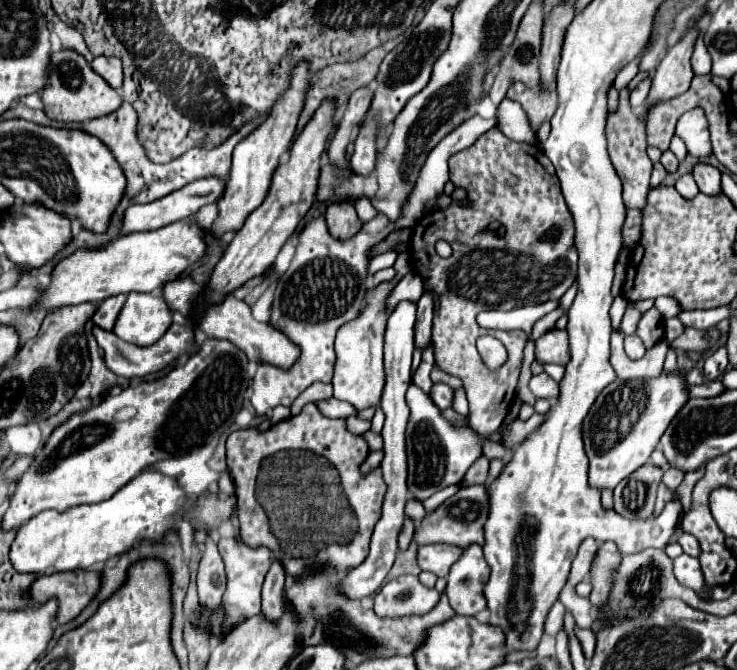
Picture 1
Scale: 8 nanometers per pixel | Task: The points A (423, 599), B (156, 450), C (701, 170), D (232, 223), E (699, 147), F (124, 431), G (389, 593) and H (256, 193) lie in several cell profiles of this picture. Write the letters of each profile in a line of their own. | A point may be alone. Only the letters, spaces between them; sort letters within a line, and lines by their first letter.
A G
B F
C
D H
E

